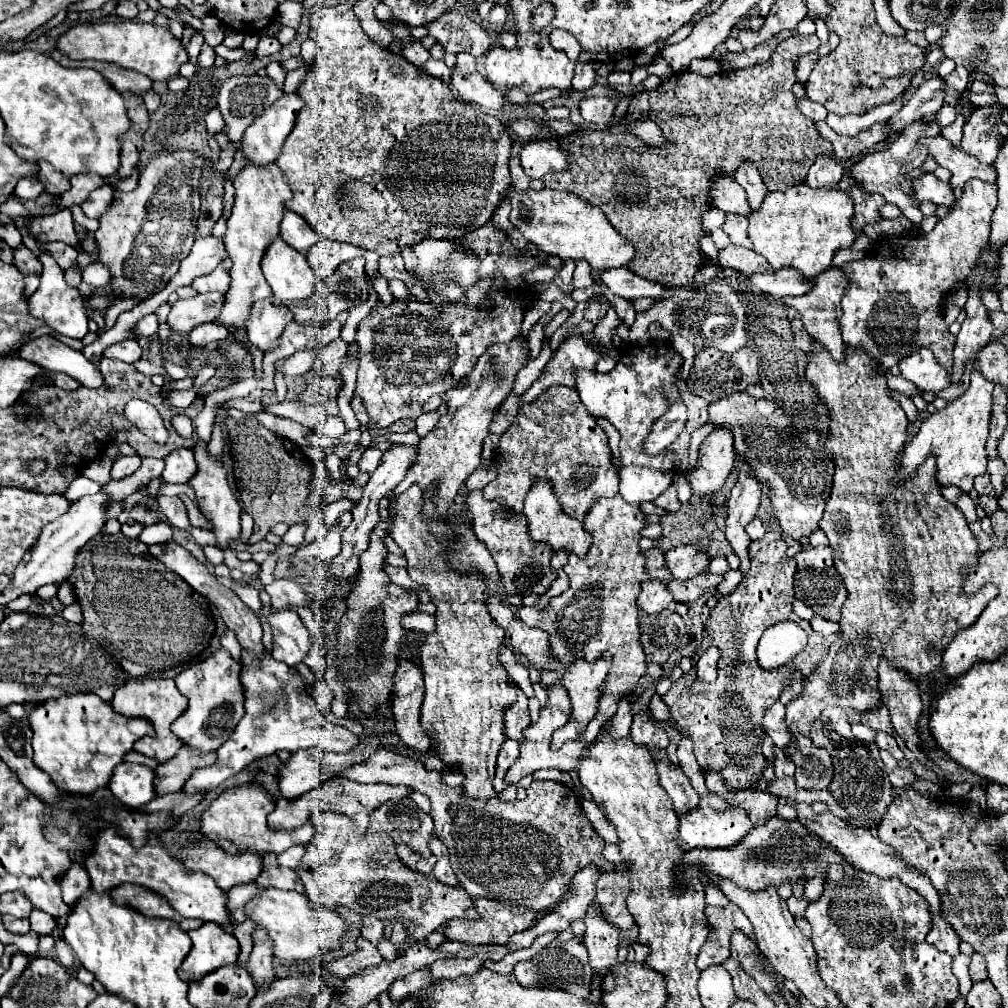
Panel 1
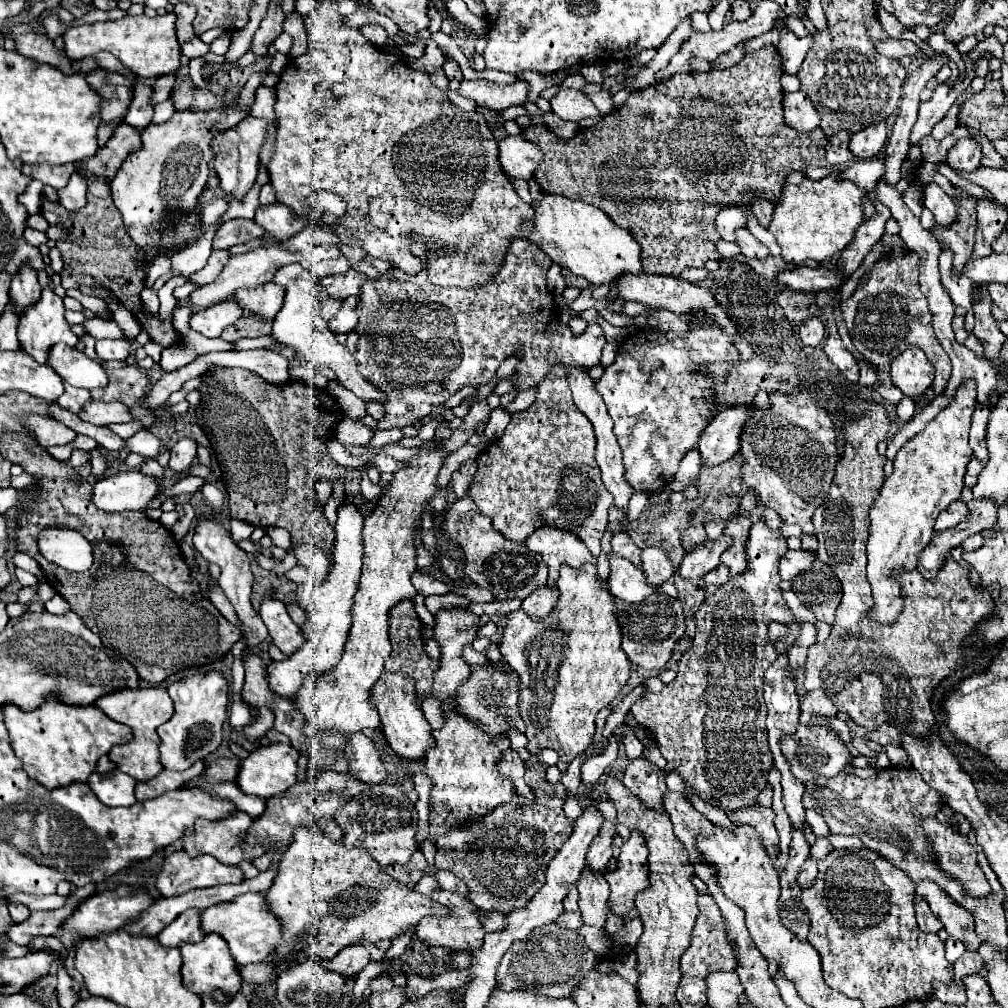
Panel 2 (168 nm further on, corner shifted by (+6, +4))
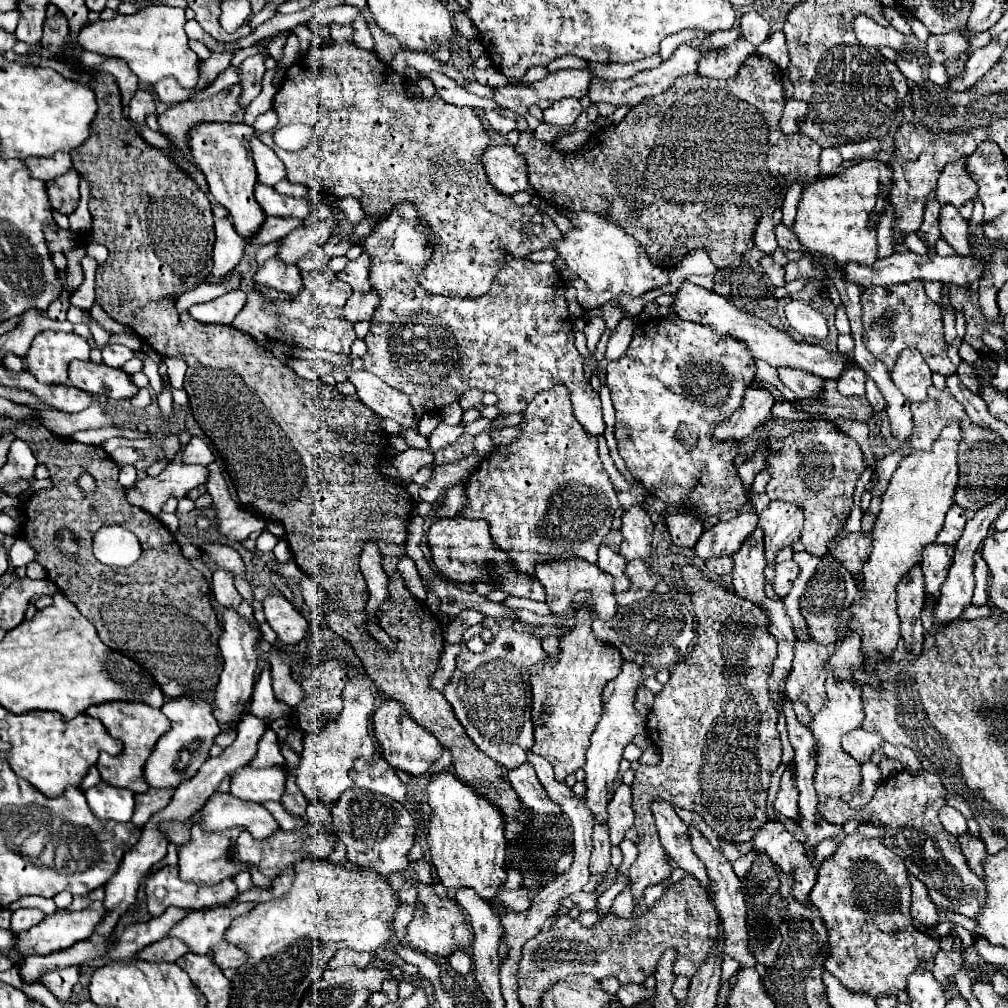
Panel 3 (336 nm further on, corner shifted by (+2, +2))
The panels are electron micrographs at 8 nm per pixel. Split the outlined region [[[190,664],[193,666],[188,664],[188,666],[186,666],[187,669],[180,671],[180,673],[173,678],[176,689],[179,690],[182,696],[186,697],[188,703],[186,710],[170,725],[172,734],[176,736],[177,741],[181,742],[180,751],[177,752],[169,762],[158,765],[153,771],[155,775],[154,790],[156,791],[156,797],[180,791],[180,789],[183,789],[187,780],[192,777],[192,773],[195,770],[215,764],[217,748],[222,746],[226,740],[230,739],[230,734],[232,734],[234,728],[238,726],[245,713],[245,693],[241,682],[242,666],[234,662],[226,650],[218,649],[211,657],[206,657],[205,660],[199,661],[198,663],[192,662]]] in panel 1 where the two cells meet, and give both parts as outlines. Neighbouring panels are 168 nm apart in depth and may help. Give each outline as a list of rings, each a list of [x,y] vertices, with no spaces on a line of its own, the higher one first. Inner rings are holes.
[[[218,649],[211,657],[190,663],[175,676],[176,689],[188,700],[186,710],[170,725],[181,745],[196,755],[212,753],[230,739],[245,713],[245,693],[241,682],[242,666],[234,662],[226,650]]]
[[[181,745],[180,751],[169,762],[158,765],[153,771],[156,797],[180,791],[187,780],[192,777],[195,770],[212,766],[212,764],[215,764],[216,759],[217,751],[196,755],[186,745]]]

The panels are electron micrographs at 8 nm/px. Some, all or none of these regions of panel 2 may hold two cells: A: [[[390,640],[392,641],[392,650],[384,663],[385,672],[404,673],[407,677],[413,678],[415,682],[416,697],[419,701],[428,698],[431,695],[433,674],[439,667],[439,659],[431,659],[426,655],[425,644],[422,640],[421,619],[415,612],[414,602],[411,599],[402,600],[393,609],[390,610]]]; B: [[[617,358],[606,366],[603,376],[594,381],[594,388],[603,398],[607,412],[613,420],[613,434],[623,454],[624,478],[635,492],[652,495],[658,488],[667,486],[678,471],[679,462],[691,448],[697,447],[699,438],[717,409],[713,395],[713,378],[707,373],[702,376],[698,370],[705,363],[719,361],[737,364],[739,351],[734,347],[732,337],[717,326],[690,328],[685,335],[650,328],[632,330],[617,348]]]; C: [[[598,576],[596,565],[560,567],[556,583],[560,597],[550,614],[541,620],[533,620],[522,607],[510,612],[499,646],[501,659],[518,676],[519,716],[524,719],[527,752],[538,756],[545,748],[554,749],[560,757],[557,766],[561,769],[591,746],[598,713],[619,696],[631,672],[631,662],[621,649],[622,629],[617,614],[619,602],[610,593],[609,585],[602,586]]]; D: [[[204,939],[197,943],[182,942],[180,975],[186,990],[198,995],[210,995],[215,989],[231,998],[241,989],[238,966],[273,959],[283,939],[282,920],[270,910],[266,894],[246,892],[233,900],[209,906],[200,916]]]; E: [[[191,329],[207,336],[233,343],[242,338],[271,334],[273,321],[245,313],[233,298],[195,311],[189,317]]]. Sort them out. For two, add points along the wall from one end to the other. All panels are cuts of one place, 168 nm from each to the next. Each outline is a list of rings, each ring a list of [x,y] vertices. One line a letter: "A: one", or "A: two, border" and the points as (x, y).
A: one
B: one
C: one
D: two, border (205, 934), (217, 933), (225, 941), (230, 954), (239, 964)
E: two, border (245, 314), (242, 314), (227, 326), (219, 337)

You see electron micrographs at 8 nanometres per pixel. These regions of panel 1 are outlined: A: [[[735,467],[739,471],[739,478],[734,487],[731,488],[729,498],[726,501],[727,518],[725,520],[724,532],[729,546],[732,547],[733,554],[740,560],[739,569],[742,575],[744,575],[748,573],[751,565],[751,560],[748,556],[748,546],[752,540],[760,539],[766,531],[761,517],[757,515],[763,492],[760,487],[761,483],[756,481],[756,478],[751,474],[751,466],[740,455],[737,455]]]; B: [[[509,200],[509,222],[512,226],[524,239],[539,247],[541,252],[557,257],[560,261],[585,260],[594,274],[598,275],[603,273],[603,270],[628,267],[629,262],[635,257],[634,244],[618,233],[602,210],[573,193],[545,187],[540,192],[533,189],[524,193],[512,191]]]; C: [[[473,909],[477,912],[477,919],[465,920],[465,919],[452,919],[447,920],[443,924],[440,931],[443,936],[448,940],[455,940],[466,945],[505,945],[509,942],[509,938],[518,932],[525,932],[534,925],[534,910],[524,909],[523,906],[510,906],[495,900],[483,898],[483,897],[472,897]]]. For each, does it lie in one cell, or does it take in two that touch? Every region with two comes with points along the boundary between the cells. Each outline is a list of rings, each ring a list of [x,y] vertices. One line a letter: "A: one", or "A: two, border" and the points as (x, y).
A: two, border (756, 514), (744, 528), (751, 540)
B: one
C: one

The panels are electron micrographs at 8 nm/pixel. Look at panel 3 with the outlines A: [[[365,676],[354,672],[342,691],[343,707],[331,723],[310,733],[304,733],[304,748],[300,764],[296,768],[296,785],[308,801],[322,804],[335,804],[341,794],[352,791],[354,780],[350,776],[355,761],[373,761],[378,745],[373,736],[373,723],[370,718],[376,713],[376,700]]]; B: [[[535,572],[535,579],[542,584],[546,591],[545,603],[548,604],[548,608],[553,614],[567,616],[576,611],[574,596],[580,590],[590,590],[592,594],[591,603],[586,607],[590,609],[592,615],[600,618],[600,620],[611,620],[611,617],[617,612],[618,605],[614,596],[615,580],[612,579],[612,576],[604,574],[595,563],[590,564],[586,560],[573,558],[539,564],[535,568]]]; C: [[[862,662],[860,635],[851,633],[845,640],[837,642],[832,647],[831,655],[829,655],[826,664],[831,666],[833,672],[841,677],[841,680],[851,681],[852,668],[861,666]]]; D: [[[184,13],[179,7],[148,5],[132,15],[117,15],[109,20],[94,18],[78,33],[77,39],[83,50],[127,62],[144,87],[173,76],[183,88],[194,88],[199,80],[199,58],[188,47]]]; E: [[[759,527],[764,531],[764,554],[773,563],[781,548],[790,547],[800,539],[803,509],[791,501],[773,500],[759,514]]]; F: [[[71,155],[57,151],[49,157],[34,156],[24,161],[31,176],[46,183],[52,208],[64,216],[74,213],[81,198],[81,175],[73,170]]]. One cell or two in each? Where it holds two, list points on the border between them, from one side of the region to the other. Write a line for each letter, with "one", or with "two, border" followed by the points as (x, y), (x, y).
A: one
B: one
C: one
D: one
E: one
F: two, border (72, 169), (65, 171), (50, 181), (44, 182)

